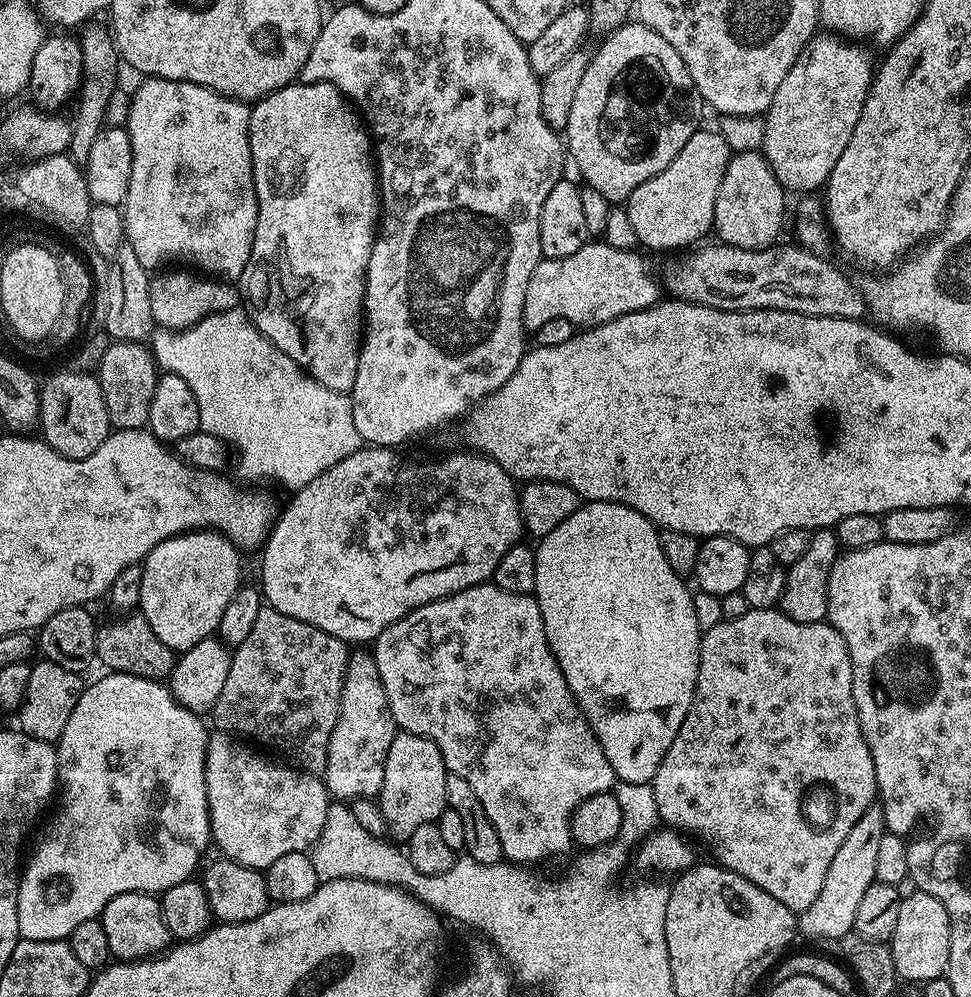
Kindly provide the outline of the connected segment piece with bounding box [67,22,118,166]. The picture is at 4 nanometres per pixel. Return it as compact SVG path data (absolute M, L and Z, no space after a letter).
M88 22L79 29L78 39L82 46L83 75L80 77L78 87L78 99L76 104L76 116L71 117L72 137L68 143L67 151L72 161L81 166L87 165L90 158L90 146L94 146L94 138L98 138L100 129L105 127L106 106L110 102L110 94L117 88L116 64L118 65L118 53L115 44L112 43L112 34L107 27L100 22Z

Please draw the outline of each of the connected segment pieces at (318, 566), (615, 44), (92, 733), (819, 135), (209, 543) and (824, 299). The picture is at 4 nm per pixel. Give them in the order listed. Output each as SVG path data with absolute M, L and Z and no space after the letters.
M362 446L354 454L350 454L346 458L342 458L342 462L338 462L334 466L330 466L330 470L322 470L322 474L318 474L318 478L314 478L314 482L306 482L306 486L295 489L291 493L292 501L284 508L284 513L275 517L274 523L269 531L267 540L262 545L262 553L264 557L260 560L260 580L259 587L262 589L263 599L266 601L267 607L278 610L278 614L286 614L290 618L298 618L298 622L306 622L310 626L318 626L318 630L326 630L326 634L334 634L334 638L342 638L349 645L364 646L367 642L374 642L382 634L382 630L386 630L394 622L401 620L406 614L410 614L416 608L426 606L435 600L441 600L444 596L449 596L455 592L466 590L475 584L489 583L494 574L494 570L498 566L502 554L506 554L506 550L510 550L510 546L521 543L522 537L525 535L526 529L524 519L520 517L520 498L518 495L517 481L506 474L506 470L502 470L502 466L498 466L498 462L494 462L492 457L483 455L475 450L467 450L468 452L452 452L449 456L444 456L441 460L424 460L419 464L416 460L411 460L408 456L403 456L400 450L392 446Z
M629 22L623 24L621 28L615 28L612 32L607 33L601 40L604 41L601 42L600 49L595 49L592 52L592 60L586 66L586 74L582 77L578 91L574 94L574 103L570 106L570 122L566 129L566 152L571 163L572 160L576 163L576 168L580 171L581 178L585 180L583 183L587 187L602 194L602 198L606 198L609 202L624 202L635 188L642 186L642 182L654 178L654 174L666 170L666 166L670 166L670 162L674 162L678 150L682 150L682 146L686 146L688 139L698 130L699 124L696 123L700 120L702 104L698 99L694 82L690 78L690 70L686 70L678 50L674 50L674 46L670 46L670 42L666 42L666 38L662 38L662 34L650 30L642 23Z
M109 671L108 676L104 676L101 680L96 680L93 684L89 683L84 691L80 693L78 702L74 706L74 714L70 714L70 722L66 722L66 730L62 730L58 743L55 745L56 750L56 775L58 777L58 803L55 805L56 813L52 816L52 821L48 824L48 829L44 832L44 837L40 840L40 845L32 852L32 857L27 857L26 863L23 865L20 873L20 885L18 886L18 930L22 940L67 940L69 934L74 931L77 926L82 926L82 922L94 920L104 911L106 902L110 902L110 898L118 898L118 894L130 894L131 892L147 892L149 894L163 894L166 890L170 890L170 886L178 886L178 882L186 882L193 879L197 875L198 869L201 867L200 859L204 856L204 851L210 848L210 837L212 827L208 821L208 794L206 792L206 746L210 735L209 729L204 729L204 724L197 713L190 711L189 708L183 708L179 702L172 697L172 689L167 683L151 680L150 678L142 678L141 676L131 676L125 672Z
M817 34L808 41L802 54L798 54L798 62L790 66L790 74L782 78L782 86L774 93L774 102L770 102L762 120L762 151L778 182L789 193L812 194L815 188L816 191L823 189L834 170L834 162L842 158L842 150L846 150L846 142L850 142L850 134L854 134L854 126L862 118L862 106L874 75L874 60L872 64L864 48L867 47L849 42L839 34Z
M197 528L191 532L179 532L169 540L158 542L154 550L142 561L142 594L138 605L139 615L150 622L150 630L166 642L173 652L179 654L198 646L205 638L213 635L222 622L222 614L230 598L242 586L240 580L240 556L237 545L222 532Z
M723 242L715 243L708 244L705 248L700 248L702 246L693 247L681 255L685 255L684 257L669 262L664 270L665 277L662 278L662 284L671 297L727 312L782 310L807 316L833 316L834 318L858 321L863 321L869 315L868 303L864 300L863 291L857 285L855 288L848 281L847 276L839 272L830 261L816 256L820 254L799 243L777 242L771 248L755 248L754 250L730 246Z

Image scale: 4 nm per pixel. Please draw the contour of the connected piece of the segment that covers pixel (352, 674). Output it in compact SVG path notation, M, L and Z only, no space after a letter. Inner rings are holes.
M356 650L349 655L340 699L340 717L334 726L334 734L330 734L328 768L322 773L328 795L336 802L379 797L386 754L398 731L388 705L386 690L382 686L382 678L378 674L375 655L371 651L364 651L368 650Z

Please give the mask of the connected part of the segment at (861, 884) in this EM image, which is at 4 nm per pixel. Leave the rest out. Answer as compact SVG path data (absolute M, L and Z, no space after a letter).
M873 806L854 822L850 834L846 834L846 842L834 854L830 862L830 870L826 870L826 882L822 882L822 890L814 903L798 916L798 932L801 937L809 936L812 940L832 940L839 942L847 932L854 929L854 917L858 905L870 885L876 883L874 865L876 865L879 844L882 834L889 832L886 826L884 810Z

